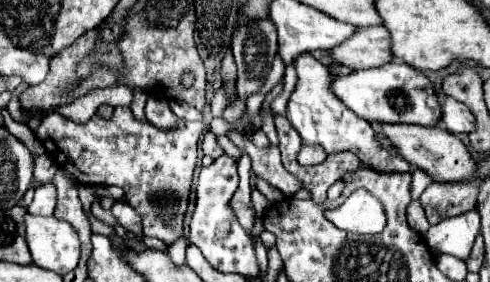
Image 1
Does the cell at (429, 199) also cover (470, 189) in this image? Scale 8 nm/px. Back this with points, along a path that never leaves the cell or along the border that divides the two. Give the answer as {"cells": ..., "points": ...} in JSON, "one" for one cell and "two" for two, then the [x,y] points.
{"cells":"one","points":[[449,196]]}

